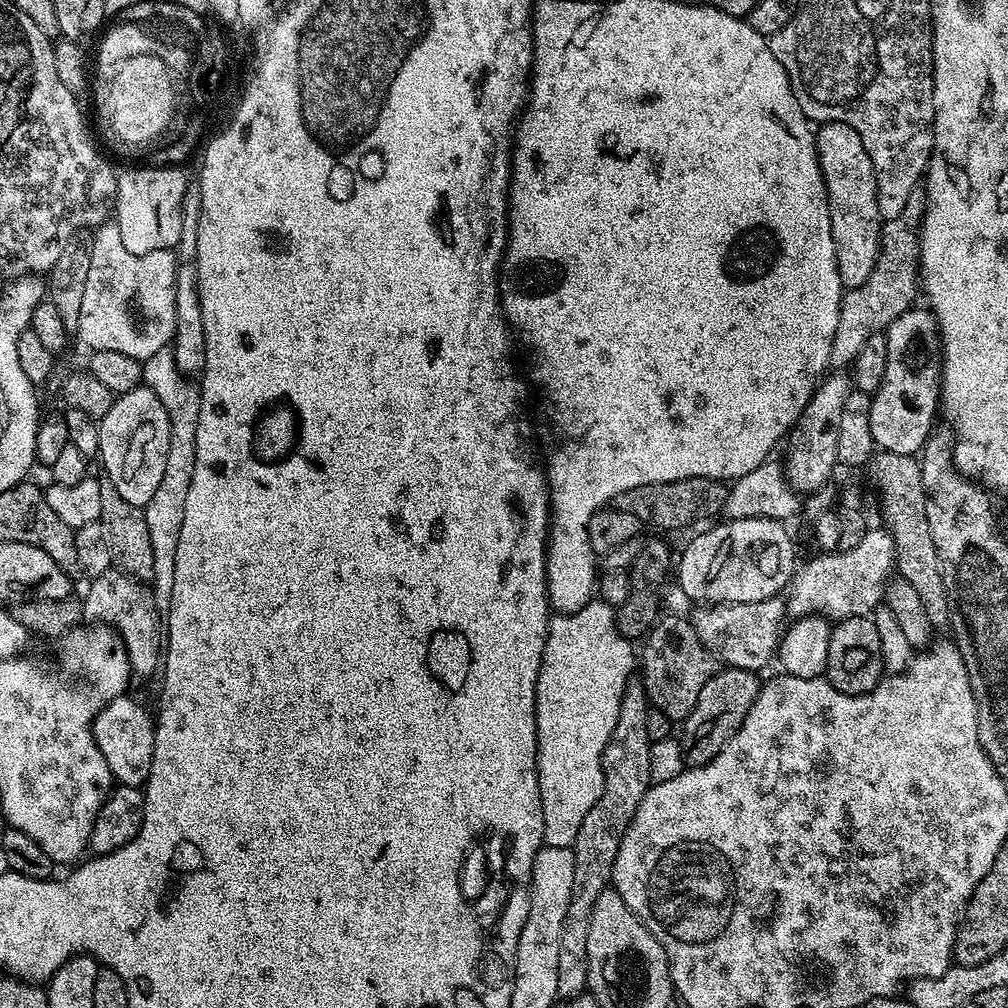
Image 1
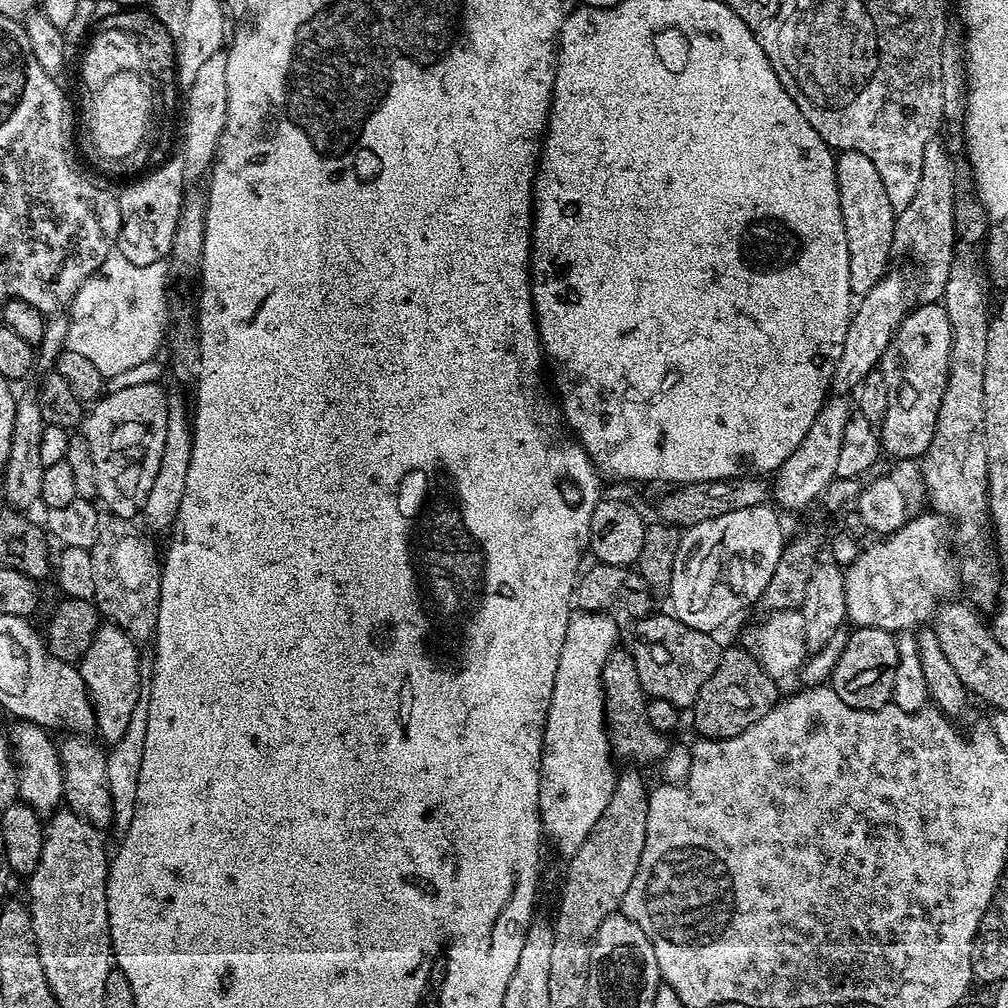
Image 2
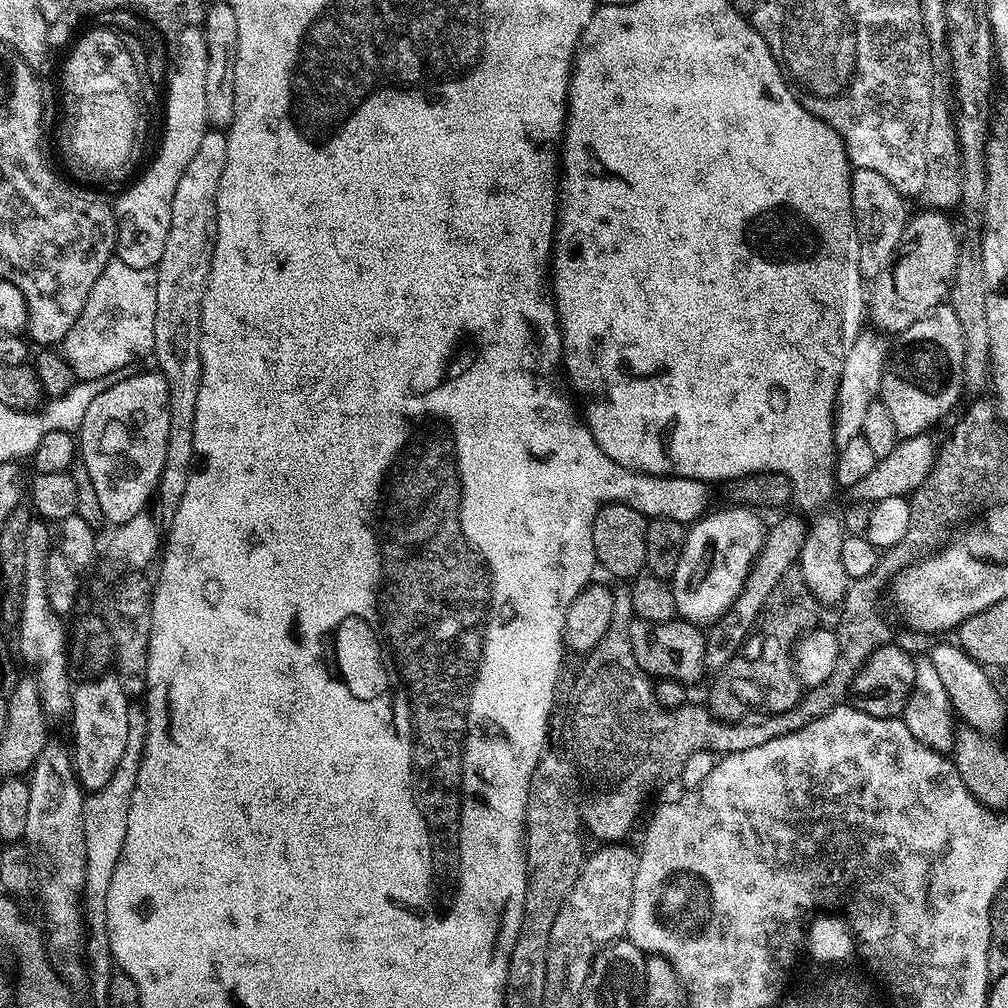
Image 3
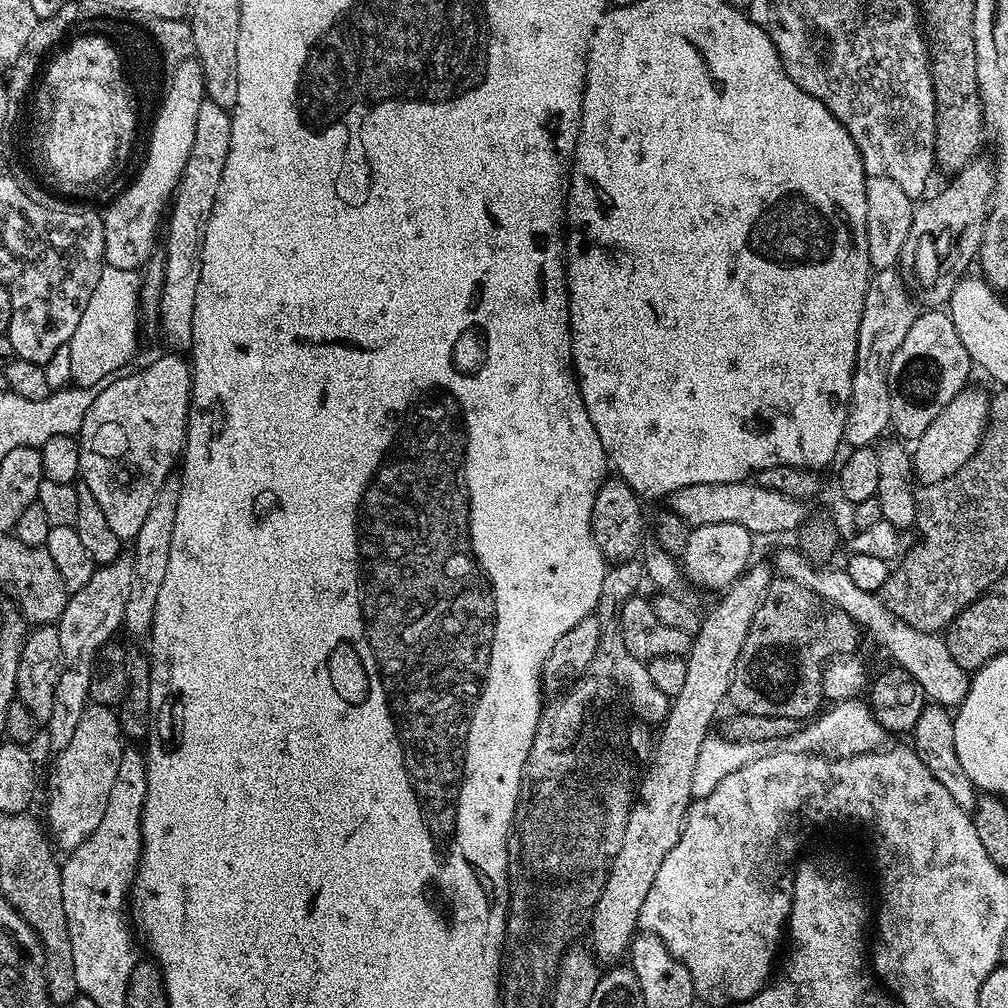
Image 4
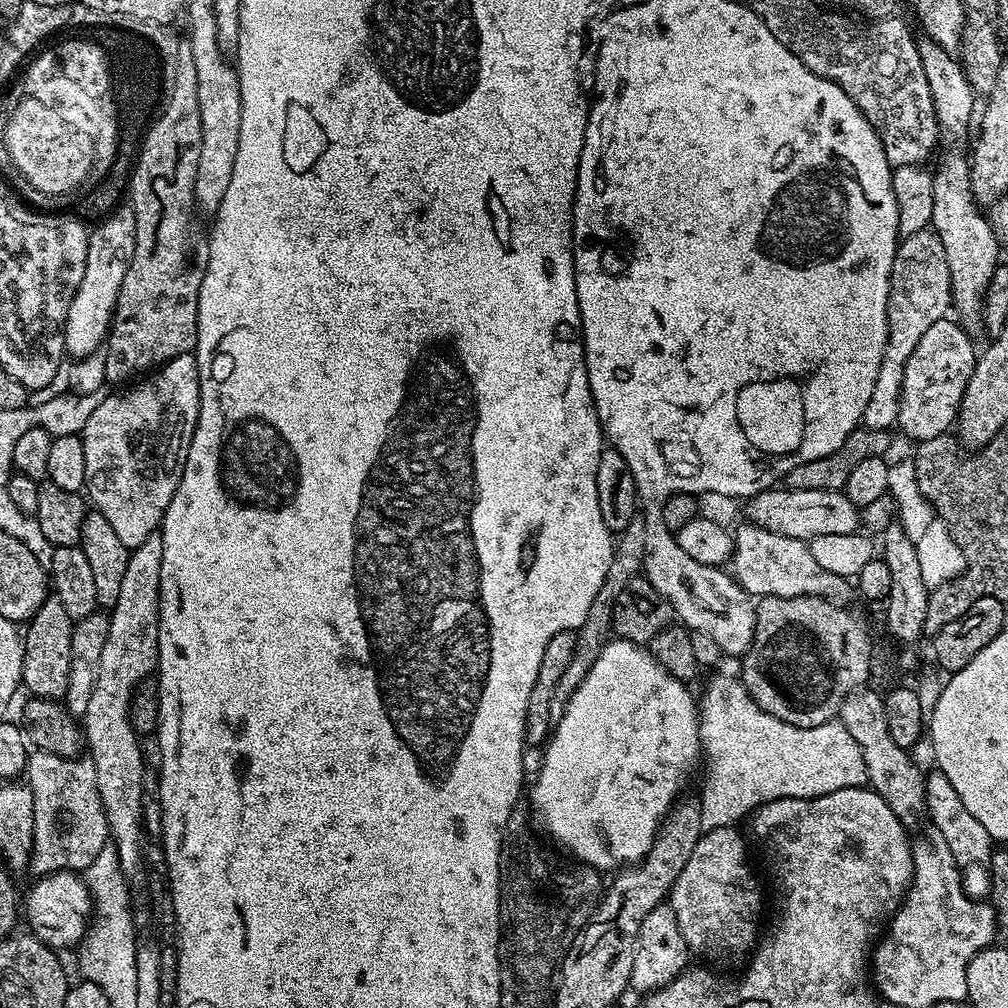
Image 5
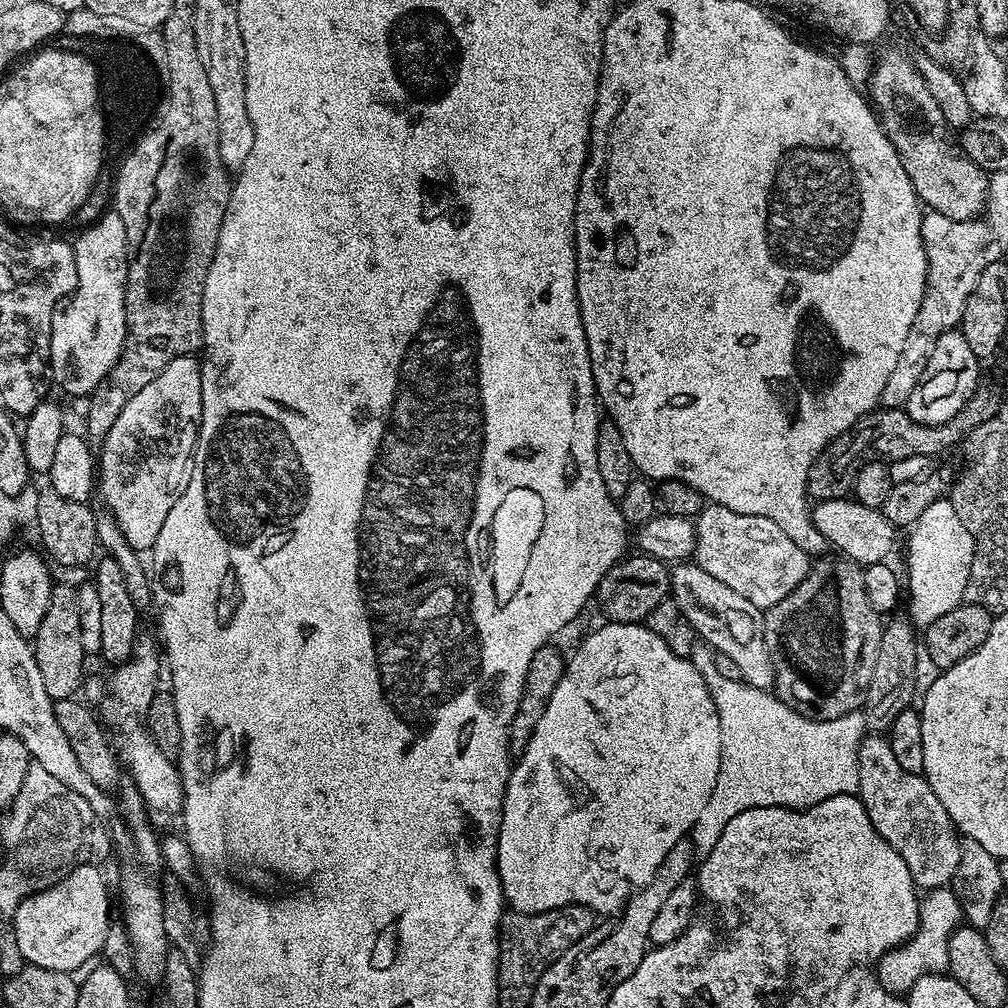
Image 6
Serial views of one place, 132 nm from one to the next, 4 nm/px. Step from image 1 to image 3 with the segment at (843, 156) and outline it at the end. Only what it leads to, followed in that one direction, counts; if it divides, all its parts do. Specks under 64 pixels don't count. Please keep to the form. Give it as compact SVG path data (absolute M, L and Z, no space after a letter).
M861 168L852 169L850 198L852 199L852 213L856 219L856 229L858 230L858 246L860 247L860 274L864 277L865 281L872 282L887 273L894 257L897 255L898 249L901 247L900 239L904 233L905 226L908 225L908 221L910 219L910 212L907 212L907 210L904 209L904 204L906 204L905 197L900 196L898 194L898 190L894 190L894 186L890 186L890 182L886 182L886 178L882 178L882 174L877 174L875 170L862 170Z

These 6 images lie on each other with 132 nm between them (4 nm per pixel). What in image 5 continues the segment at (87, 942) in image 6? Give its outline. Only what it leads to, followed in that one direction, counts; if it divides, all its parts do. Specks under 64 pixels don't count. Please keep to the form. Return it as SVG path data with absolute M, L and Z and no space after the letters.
M54 872L37 879L26 896L27 927L53 950L75 947L84 939L91 919L92 898L83 879L74 872Z

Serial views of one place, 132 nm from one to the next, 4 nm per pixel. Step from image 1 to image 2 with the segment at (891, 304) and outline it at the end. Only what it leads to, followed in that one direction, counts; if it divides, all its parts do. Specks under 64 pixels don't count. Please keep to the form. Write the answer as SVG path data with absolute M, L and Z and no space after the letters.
M937 138L926 142L926 151L922 153L922 178L918 182L918 190L914 193L914 199L910 206L896 214L894 222L894 238L892 239L893 249L899 252L912 252L916 264L920 267L920 289L915 289L914 296L920 304L934 304L943 301L946 290L946 278L950 278L952 262L958 255L958 229L956 226L956 168L944 149L943 139Z

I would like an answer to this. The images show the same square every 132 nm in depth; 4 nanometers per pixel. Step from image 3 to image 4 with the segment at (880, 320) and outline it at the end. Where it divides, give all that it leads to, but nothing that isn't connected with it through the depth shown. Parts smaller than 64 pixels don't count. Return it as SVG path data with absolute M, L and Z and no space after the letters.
M977 158L960 172L955 173L954 178L937 196L929 195L919 201L918 207L912 213L910 222L910 234L906 234L906 243L900 255L899 271L908 274L912 271L911 283L916 283L915 291L920 291L919 299L925 300L928 306L944 306L949 303L954 288L960 280L965 279L968 267L973 267L974 261L980 254L982 234L988 218L988 204L992 201L994 186L996 185L996 170L991 159Z

